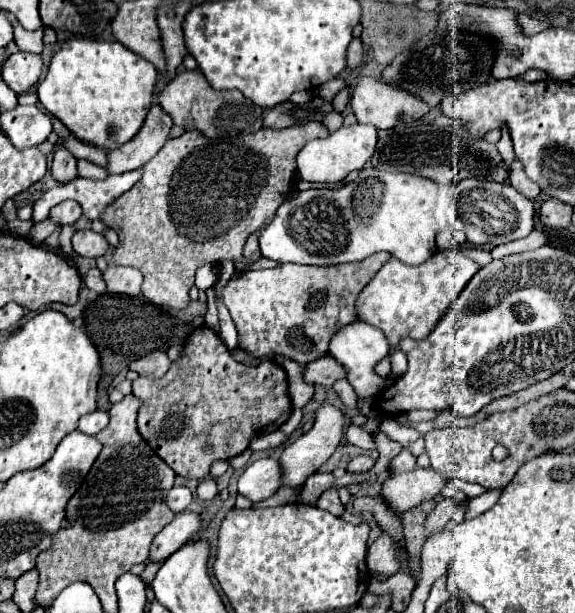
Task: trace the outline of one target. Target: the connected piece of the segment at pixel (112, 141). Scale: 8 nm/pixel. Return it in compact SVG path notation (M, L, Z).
M69 39L53 55L47 77L37 87L37 95L39 95L41 105L51 115L55 115L79 141L111 151L111 149L121 147L123 143L131 141L135 137L135 133L139 133L139 129L151 109L157 79L159 79L159 73L147 59L131 53L127 47L123 47L117 41Z

